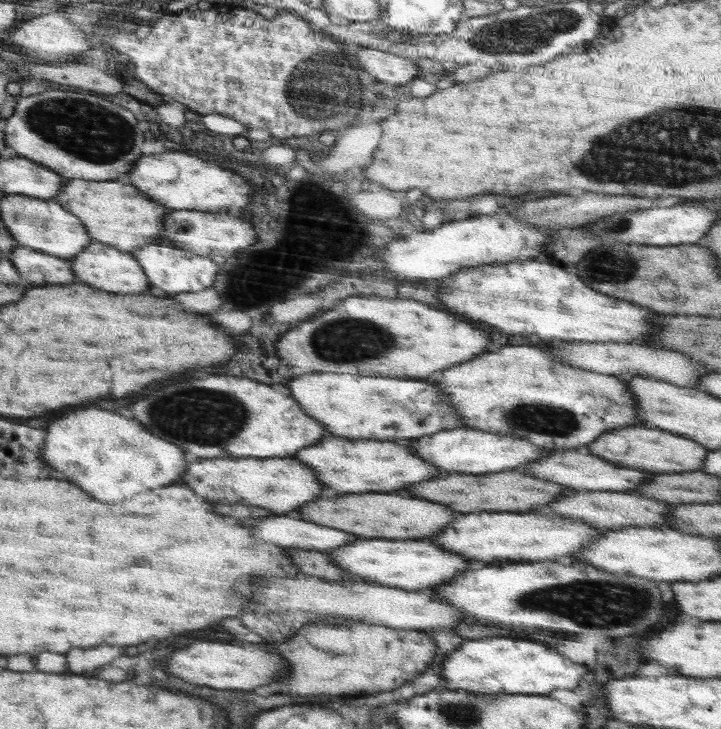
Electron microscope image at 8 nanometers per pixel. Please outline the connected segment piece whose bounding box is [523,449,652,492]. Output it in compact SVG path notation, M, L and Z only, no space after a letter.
M576 449L555 451L550 456L544 456L536 462L526 464L526 467L523 468L526 468L532 476L538 476L538 478L576 490L620 490L620 492L626 492L626 490L634 490L634 488L646 484L652 478L652 473L648 471L639 468L622 468L622 466L616 466L612 462L606 462L602 458L596 458L592 454L586 454Z

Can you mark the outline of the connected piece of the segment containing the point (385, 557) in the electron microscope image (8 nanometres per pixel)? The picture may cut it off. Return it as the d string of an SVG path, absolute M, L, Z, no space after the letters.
M430 539L408 540L358 540L346 548L326 552L342 569L362 577L362 581L376 585L400 587L409 591L420 591L451 582L456 576L475 568L476 560L460 553L448 551Z

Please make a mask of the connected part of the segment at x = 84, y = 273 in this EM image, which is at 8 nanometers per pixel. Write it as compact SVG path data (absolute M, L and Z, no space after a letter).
M95 240L86 251L82 252L78 257L71 260L74 265L74 271L78 274L79 282L90 282L96 288L108 290L108 292L124 292L124 294L134 294L134 292L142 292L144 288L148 288L148 279L145 269L142 268L140 262L136 262L136 258L130 252L123 251L118 247L105 244Z

